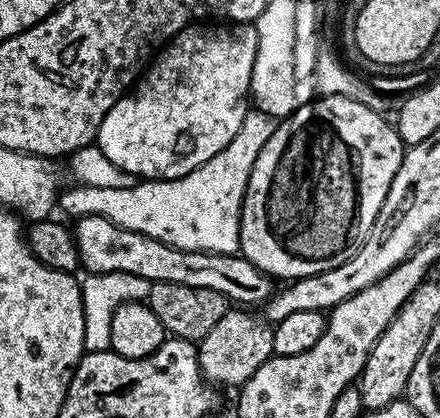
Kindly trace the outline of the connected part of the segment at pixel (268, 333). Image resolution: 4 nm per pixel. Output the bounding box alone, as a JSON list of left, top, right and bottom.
[197,310,274,389]

